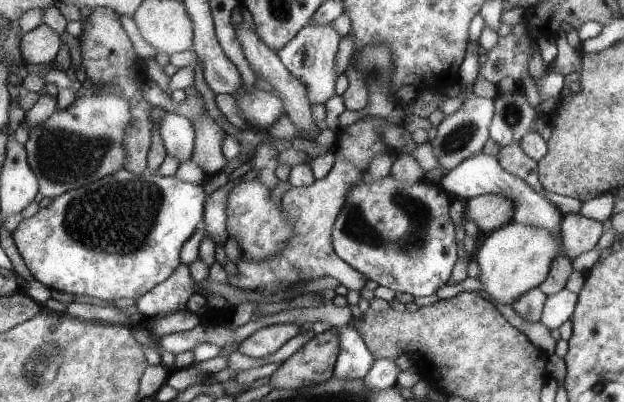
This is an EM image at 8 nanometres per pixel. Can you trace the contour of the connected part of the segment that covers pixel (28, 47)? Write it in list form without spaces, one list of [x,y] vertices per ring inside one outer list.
[[[42,23],[22,36],[21,55],[28,66],[49,66],[55,60],[61,43],[61,36]]]

